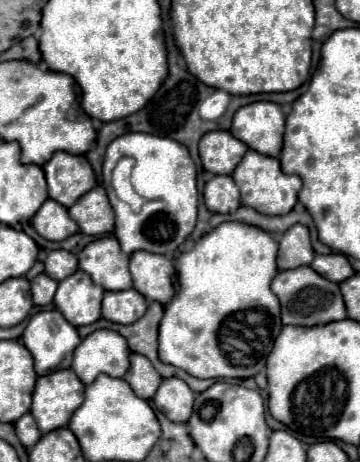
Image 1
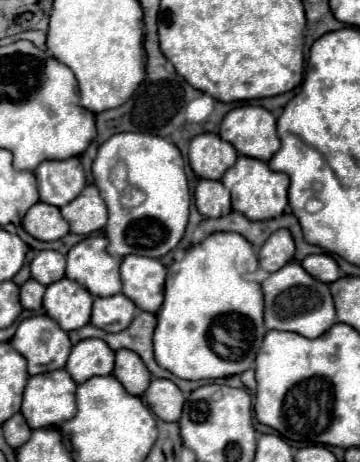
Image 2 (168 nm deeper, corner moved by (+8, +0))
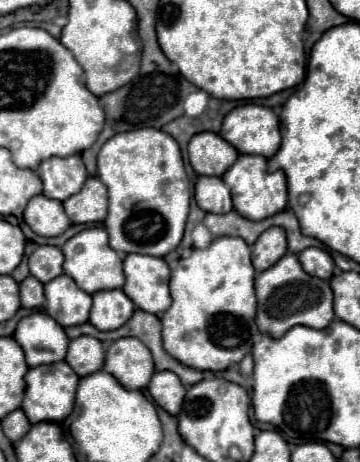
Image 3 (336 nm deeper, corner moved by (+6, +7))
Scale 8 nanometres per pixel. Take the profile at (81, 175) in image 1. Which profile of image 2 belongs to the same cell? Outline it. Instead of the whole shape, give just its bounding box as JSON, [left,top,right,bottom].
[34,157,86,207]

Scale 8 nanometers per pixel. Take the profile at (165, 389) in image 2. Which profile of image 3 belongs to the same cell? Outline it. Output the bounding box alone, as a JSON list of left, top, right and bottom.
[148,372,186,416]

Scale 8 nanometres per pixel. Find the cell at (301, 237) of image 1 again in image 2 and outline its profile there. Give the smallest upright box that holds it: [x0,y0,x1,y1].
[258,229,296,273]

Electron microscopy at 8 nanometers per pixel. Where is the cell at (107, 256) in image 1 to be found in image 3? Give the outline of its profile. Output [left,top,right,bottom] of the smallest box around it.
[64,228,124,294]

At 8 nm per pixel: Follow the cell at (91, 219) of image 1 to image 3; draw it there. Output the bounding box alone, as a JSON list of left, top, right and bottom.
[64,176,106,224]

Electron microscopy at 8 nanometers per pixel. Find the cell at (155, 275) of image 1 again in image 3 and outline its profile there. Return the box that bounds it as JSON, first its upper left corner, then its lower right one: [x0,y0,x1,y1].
[124,254,172,314]

